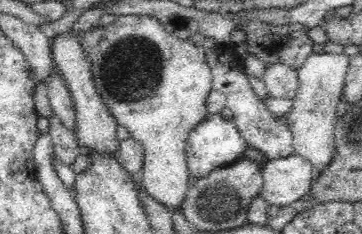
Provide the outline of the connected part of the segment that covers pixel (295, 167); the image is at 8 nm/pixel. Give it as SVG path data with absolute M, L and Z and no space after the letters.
M294 153L288 157L268 160L261 169L260 175L263 178L263 186L259 194L267 201L268 205L286 207L293 204L310 190L313 181L312 170L313 165L309 161Z

